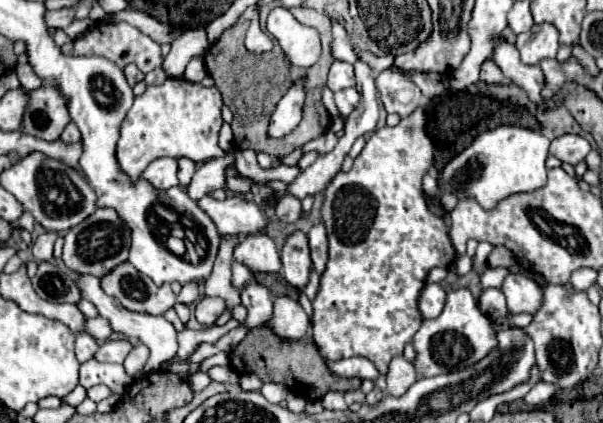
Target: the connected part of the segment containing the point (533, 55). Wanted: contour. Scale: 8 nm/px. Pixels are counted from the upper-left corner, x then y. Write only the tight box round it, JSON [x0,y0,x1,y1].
[515,23,559,65]

